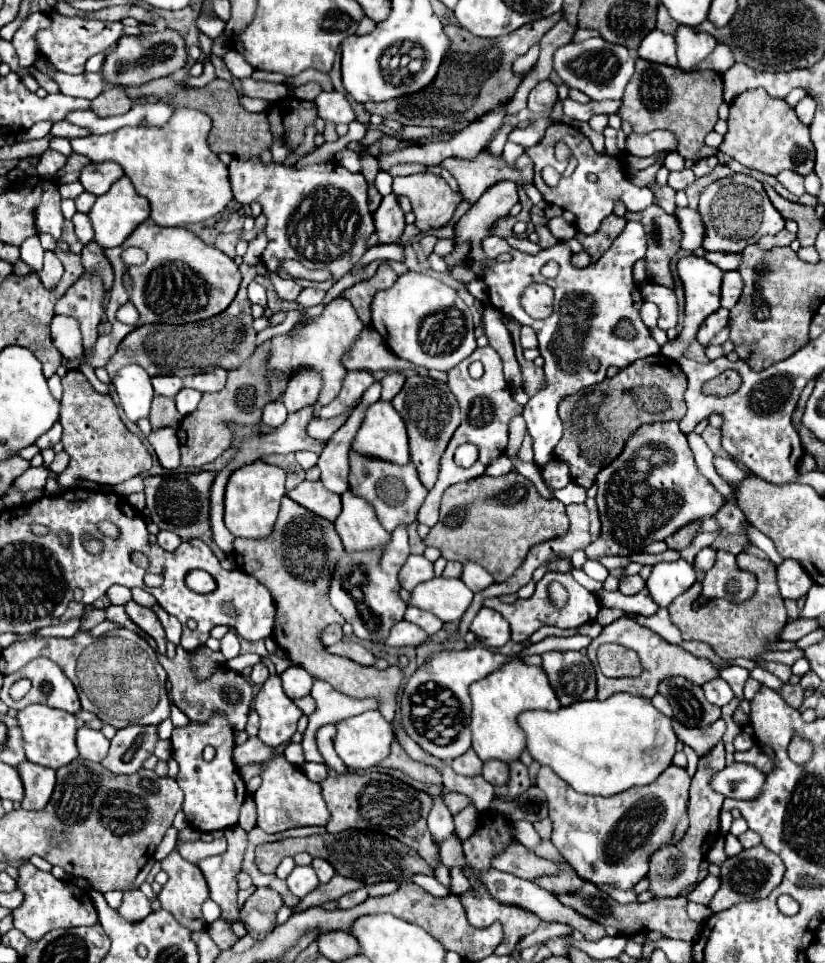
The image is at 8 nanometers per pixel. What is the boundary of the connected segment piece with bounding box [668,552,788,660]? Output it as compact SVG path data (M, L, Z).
M740 552L736 556L736 564L741 570L748 570L756 574L758 578L758 590L752 600L732 606L732 602L720 602L720 600L710 600L704 606L696 606L696 600L702 594L702 586L696 582L688 592L684 592L670 608L670 618L672 622L682 630L684 640L702 640L708 642L716 654L724 660L734 660L734 658L750 658L750 660L760 660L760 656L766 652L768 642L778 642L780 630L788 622L788 614L784 608L784 602L780 598L778 582L776 579L777 569L770 560L758 558L748 552Z

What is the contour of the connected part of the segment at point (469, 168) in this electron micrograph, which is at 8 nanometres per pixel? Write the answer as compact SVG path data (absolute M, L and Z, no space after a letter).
M486 152L478 154L474 160L460 160L460 158L448 158L440 164L440 168L446 168L458 182L460 194L464 202L474 204L490 186L510 180L510 182L532 182L532 160L524 152L518 162L520 168L512 170L504 164L500 156L488 156Z

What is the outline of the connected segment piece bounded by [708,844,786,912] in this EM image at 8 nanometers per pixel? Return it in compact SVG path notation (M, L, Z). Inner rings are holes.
M762 844L754 846L754 848L748 848L748 850L742 850L740 854L732 856L732 858L728 858L728 862L724 862L722 874L720 874L722 884L720 884L718 892L714 894L714 898L710 900L708 908L712 912L722 912L722 910L738 904L738 902L766 898L782 882L784 870L786 870L786 866L780 860L780 856L770 852L768 848L764 848Z

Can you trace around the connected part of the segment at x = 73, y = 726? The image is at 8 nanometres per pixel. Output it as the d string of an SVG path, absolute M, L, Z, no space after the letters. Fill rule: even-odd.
M32 704L32 706L26 706L22 712L18 712L18 724L22 728L28 762L58 770L78 758L78 746L76 746L78 722L72 714L68 714L64 710Z

